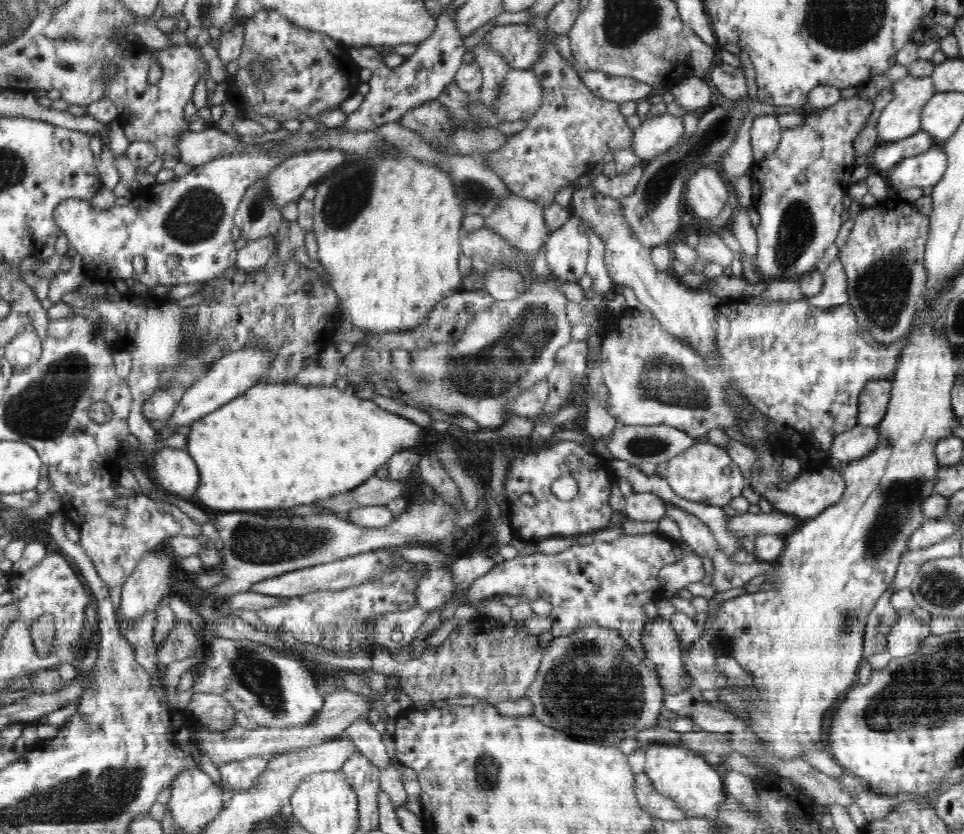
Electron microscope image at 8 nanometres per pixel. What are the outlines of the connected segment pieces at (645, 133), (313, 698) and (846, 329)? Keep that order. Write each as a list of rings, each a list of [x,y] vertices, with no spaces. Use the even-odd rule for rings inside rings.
[[[667,113],[643,120],[632,134],[631,148],[644,163],[670,151],[684,136],[683,118],[674,118]]]
[[[215,637],[208,643],[208,651],[208,664],[191,689],[180,693],[176,688],[166,689],[170,708],[184,710],[194,693],[214,693],[227,699],[232,707],[243,710],[259,726],[288,728],[307,725],[325,704],[311,673],[311,665],[284,656],[274,647],[252,640]]]
[[[809,298],[789,300],[786,303],[750,305],[742,300],[726,302],[718,308],[715,318],[717,349],[715,357],[702,357],[698,351],[672,336],[648,310],[627,310],[618,318],[601,344],[601,372],[609,391],[609,408],[616,422],[628,426],[654,426],[666,424],[690,435],[695,441],[706,440],[712,428],[742,428],[738,409],[728,401],[724,388],[733,382],[737,394],[746,399],[762,416],[769,420],[767,432],[777,432],[785,438],[792,451],[804,444],[813,434],[816,448],[820,445],[823,464],[830,458],[834,437],[858,425],[858,402],[864,386],[870,380],[894,377],[902,350],[908,342],[904,335],[896,342],[880,344],[857,321],[854,309],[846,303],[831,309],[814,306]],[[792,434],[799,434],[797,443],[791,443]]]

